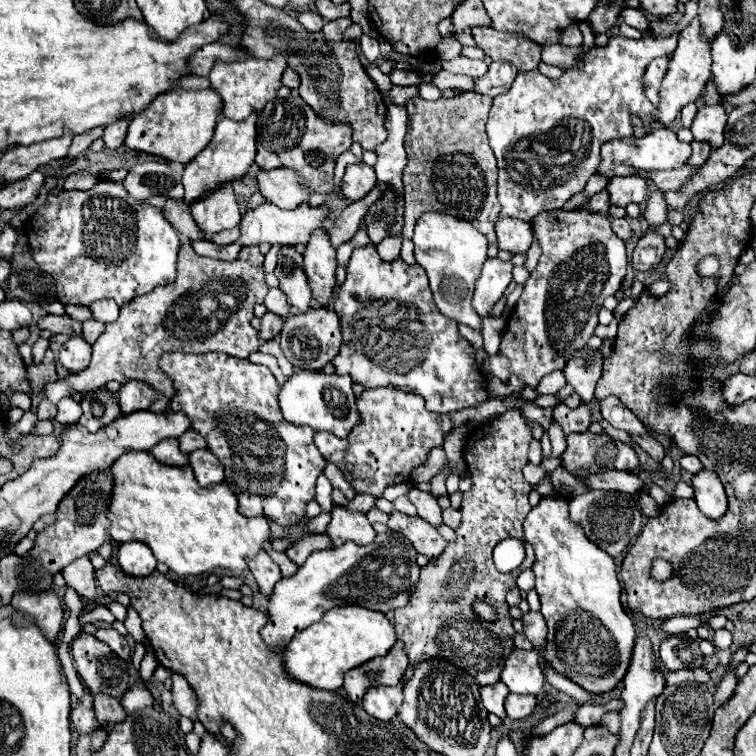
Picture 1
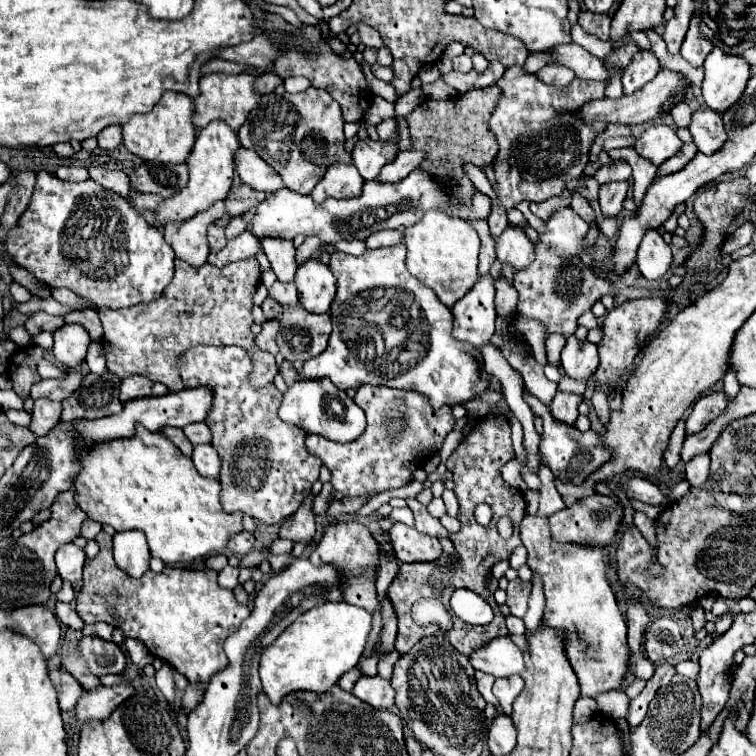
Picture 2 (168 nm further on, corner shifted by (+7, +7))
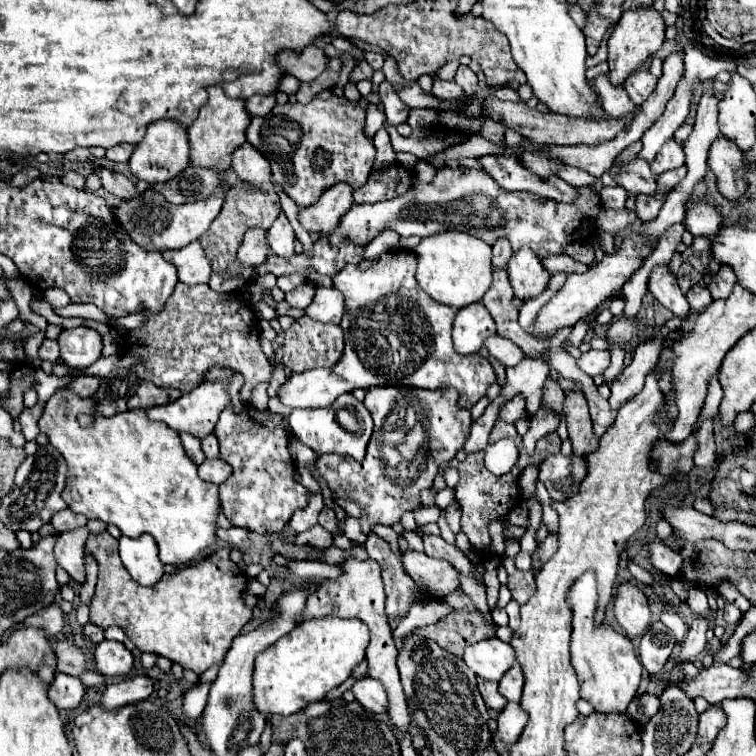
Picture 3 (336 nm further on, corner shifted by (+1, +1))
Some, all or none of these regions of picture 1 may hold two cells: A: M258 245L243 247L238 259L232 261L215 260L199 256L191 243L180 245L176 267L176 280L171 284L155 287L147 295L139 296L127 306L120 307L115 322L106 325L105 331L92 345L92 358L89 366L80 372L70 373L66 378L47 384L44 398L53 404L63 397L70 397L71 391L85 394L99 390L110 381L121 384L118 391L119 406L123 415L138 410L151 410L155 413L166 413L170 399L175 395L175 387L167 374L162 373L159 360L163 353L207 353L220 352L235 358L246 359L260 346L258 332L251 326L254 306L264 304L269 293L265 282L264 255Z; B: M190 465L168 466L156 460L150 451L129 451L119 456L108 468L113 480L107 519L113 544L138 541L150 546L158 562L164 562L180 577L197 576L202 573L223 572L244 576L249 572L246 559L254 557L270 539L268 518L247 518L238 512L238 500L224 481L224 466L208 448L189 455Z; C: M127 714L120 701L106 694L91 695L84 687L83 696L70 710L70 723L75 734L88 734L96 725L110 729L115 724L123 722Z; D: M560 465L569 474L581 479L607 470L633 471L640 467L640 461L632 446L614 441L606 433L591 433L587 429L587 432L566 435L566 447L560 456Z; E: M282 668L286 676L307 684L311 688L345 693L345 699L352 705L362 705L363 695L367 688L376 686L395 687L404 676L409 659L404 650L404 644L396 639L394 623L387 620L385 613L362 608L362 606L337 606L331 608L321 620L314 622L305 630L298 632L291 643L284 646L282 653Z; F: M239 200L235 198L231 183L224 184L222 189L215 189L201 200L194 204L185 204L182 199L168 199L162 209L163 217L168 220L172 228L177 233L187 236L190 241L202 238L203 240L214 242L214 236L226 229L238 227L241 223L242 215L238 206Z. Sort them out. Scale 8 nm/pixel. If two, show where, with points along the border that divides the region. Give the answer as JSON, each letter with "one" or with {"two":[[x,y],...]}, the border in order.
{"A":{"two":[[121,385],[130,379],[142,380],[170,398]]},"B":{"two":[[190,464],[194,478],[200,485],[206,486],[224,481]]},"C":{"two":[[94,695],[93,712],[96,724]]},"D":"one","E":{"two":[[396,639],[394,644],[383,655],[353,667],[343,677],[342,689]]},"F":{"two":[[190,205],[191,218],[201,237]]}}

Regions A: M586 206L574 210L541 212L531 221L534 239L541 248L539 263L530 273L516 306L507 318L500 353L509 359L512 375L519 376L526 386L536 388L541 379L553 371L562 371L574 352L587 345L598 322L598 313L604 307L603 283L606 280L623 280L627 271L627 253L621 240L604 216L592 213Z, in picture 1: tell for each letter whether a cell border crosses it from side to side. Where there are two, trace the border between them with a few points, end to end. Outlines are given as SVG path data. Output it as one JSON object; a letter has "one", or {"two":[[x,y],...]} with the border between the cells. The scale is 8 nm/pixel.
{"A":"one"}

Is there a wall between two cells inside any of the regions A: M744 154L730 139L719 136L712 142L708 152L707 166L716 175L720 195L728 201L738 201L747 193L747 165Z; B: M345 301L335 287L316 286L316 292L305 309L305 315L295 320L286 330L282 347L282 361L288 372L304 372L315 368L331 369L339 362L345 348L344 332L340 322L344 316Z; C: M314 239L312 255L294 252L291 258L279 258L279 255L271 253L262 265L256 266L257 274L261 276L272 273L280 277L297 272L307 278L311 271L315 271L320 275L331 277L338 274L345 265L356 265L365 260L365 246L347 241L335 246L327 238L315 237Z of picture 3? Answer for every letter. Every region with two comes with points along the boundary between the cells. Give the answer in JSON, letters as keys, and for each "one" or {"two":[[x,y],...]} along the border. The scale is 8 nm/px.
{"A":"one","B":{"two":[[305,315],[320,322],[329,322],[339,326]]},"C":"one"}

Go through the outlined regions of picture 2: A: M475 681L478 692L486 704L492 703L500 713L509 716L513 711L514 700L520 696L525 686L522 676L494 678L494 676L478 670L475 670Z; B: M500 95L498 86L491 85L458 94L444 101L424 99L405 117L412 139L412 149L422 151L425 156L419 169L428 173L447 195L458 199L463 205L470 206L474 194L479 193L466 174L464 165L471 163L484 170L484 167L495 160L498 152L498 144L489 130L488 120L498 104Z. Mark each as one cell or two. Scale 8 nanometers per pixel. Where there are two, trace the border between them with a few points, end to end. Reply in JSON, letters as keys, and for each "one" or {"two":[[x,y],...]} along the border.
{"A":{"two":[[496,678],[492,686],[492,694],[497,699],[499,708]]},"B":"one"}

